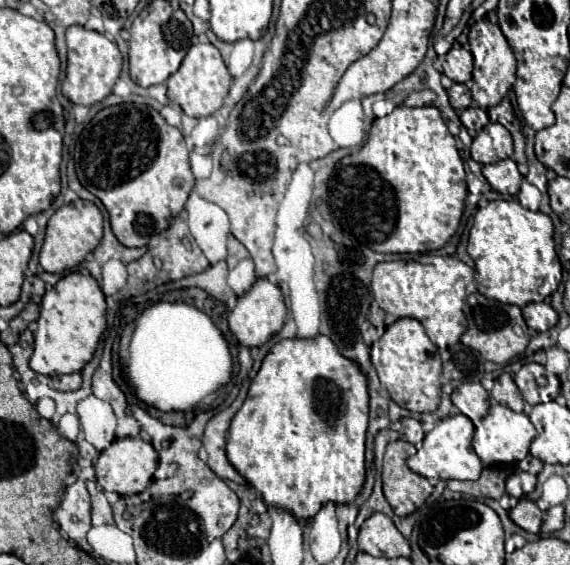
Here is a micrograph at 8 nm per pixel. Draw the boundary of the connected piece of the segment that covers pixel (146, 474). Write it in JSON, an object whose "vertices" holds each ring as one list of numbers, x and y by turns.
{"vertices":[[119,438,99,454,95,464,95,474,97,474,97,484,105,492,117,492,121,496,127,496,143,492,153,480,155,468,157,468,157,450,149,442,143,442,141,438]]}

